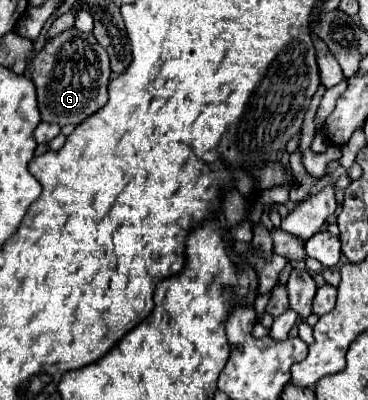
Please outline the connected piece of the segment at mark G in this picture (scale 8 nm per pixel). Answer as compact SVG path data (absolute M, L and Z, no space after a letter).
M77 28L65 30L45 44L45 48L33 58L29 72L37 88L37 102L43 122L77 126L107 102L107 84L111 78L109 56L93 34L79 32Z

